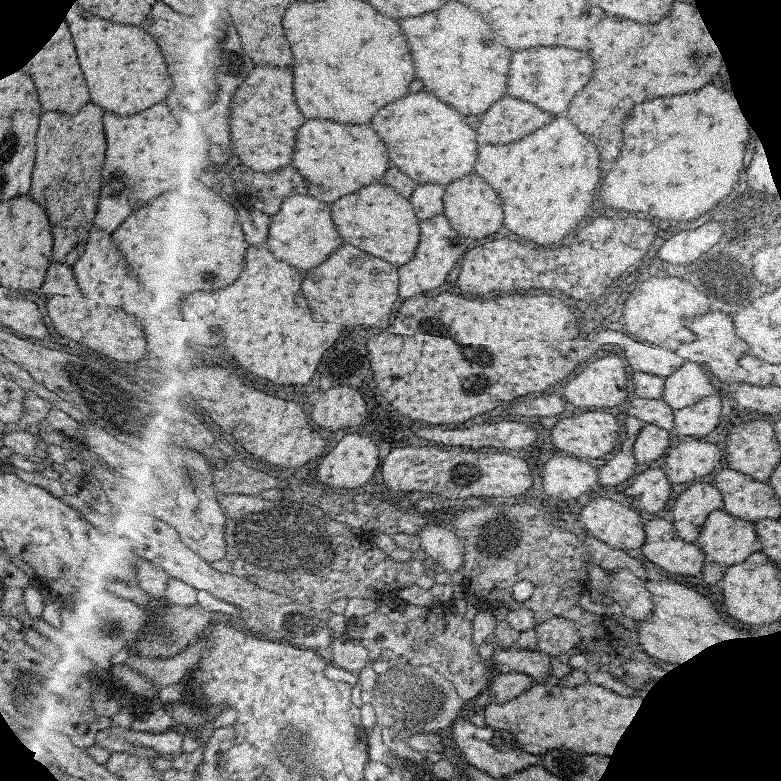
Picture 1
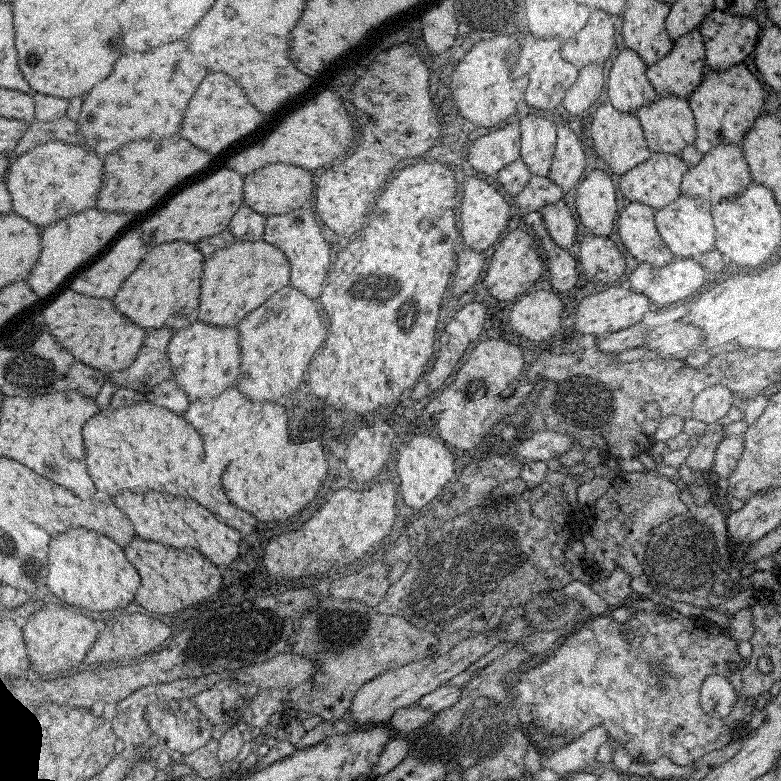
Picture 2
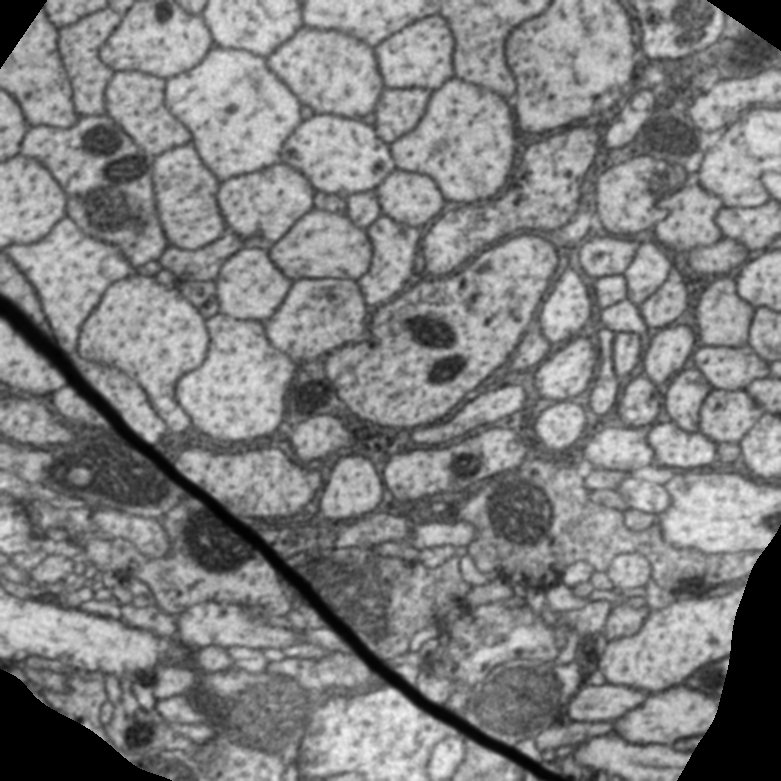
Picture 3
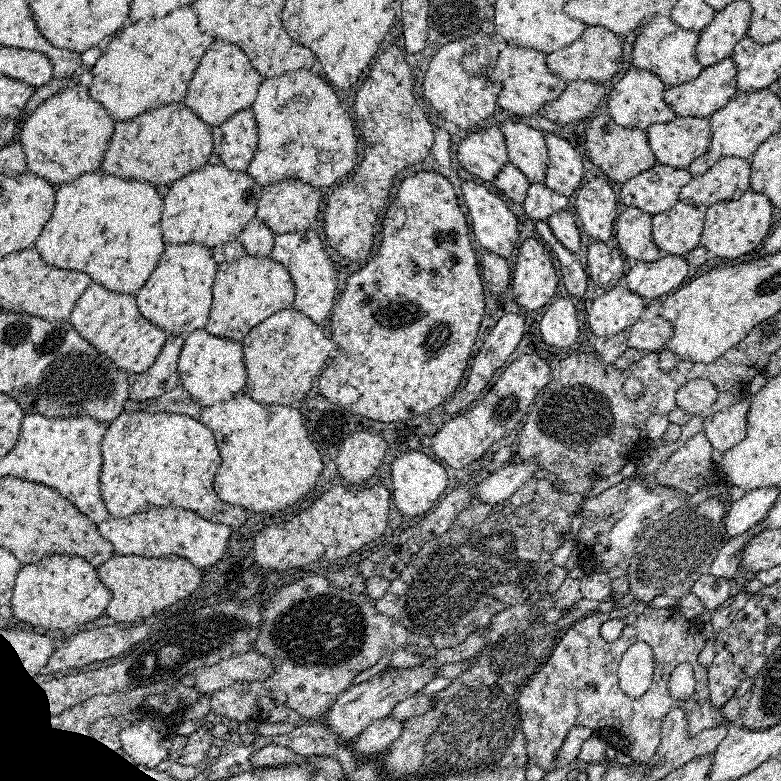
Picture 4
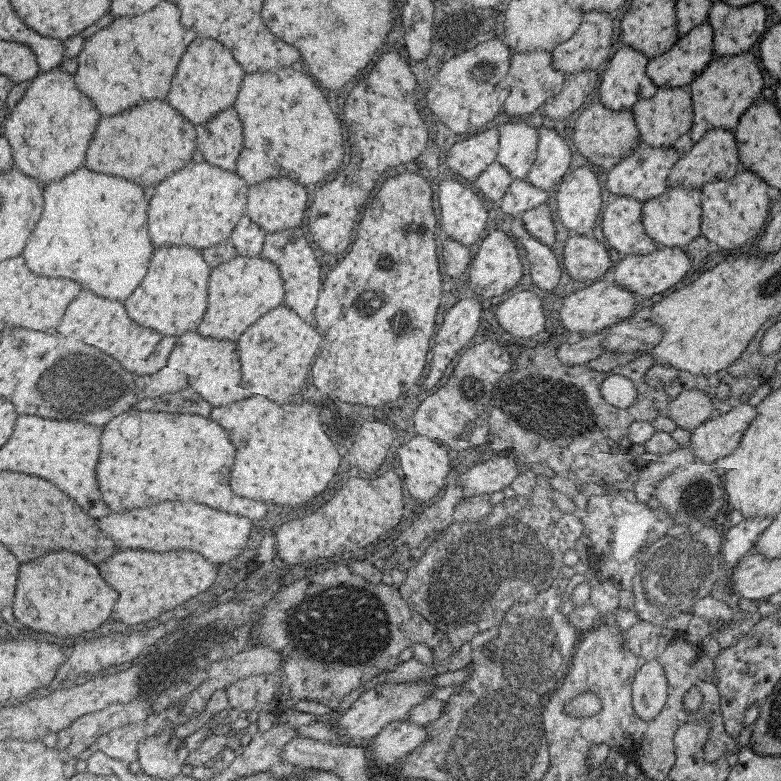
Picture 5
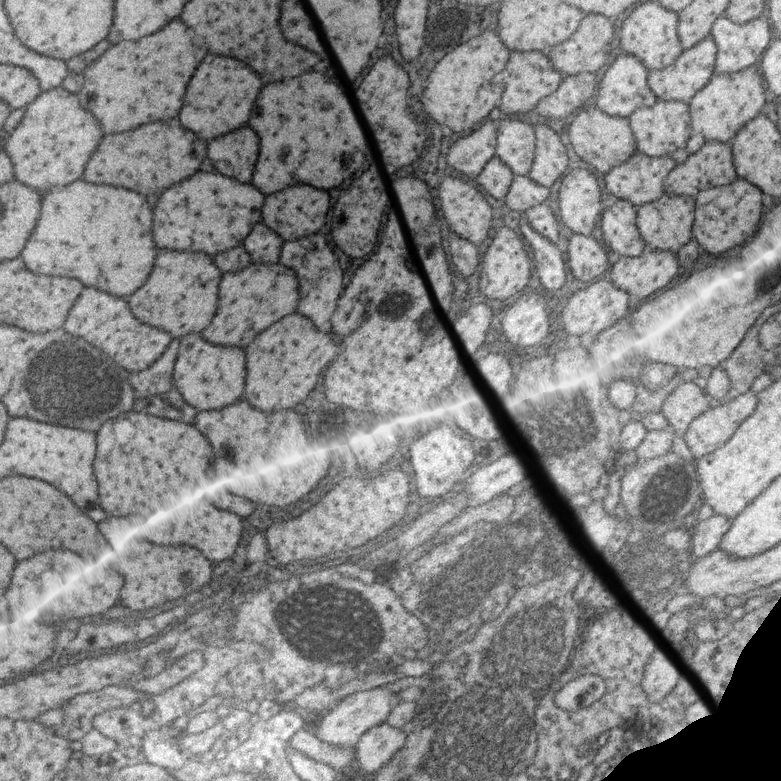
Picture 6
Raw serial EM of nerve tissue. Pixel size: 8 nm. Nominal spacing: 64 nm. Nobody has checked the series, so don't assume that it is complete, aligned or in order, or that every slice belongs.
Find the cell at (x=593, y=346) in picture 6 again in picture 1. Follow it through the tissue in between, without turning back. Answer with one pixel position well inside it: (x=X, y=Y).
(x=631, y=593)

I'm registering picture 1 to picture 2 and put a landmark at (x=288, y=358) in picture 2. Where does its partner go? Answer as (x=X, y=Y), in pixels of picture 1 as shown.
(x=347, y=303)

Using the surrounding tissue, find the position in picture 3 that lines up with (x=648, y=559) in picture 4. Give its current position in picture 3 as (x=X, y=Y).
(x=487, y=691)

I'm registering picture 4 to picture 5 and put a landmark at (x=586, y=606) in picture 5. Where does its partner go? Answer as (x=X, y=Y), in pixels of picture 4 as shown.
(x=573, y=597)

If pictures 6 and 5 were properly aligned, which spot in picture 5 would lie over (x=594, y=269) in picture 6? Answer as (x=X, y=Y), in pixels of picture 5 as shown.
(x=592, y=269)

